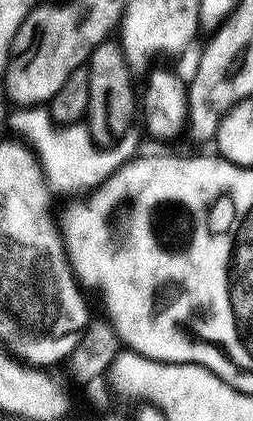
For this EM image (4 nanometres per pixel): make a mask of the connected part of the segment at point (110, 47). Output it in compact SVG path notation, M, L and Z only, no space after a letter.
M116 41L99 43L91 52L87 63L89 71L89 103L85 109L89 134L96 146L114 146L120 138L130 133L133 127L133 113L139 110L139 94L133 91L134 77L131 75L125 54Z

